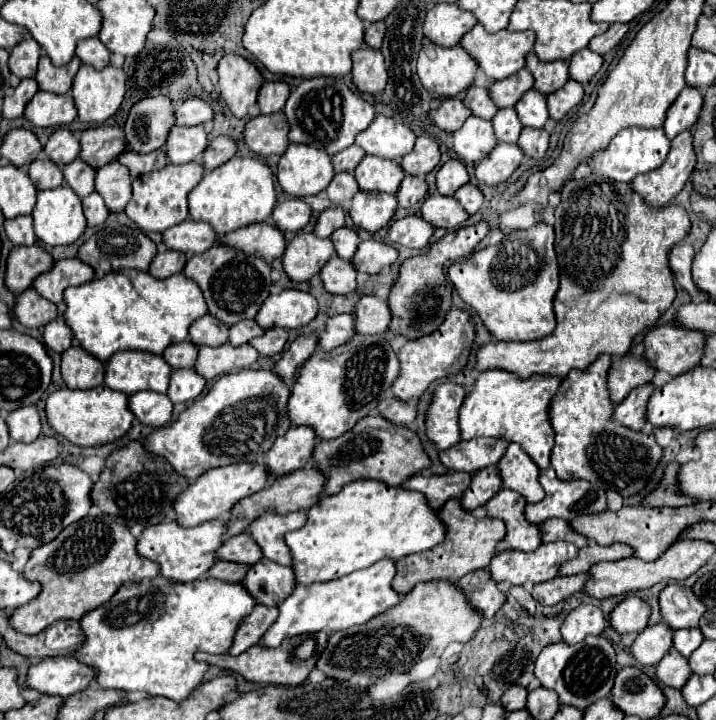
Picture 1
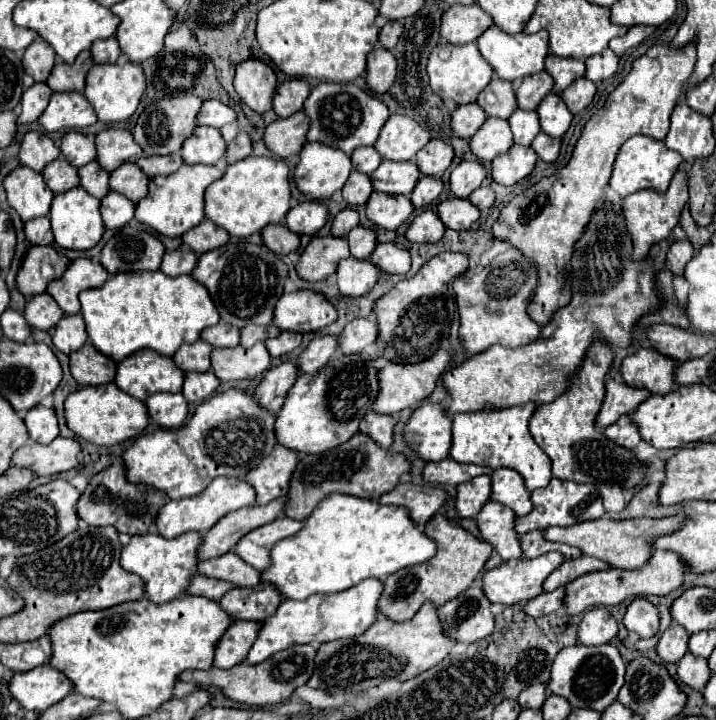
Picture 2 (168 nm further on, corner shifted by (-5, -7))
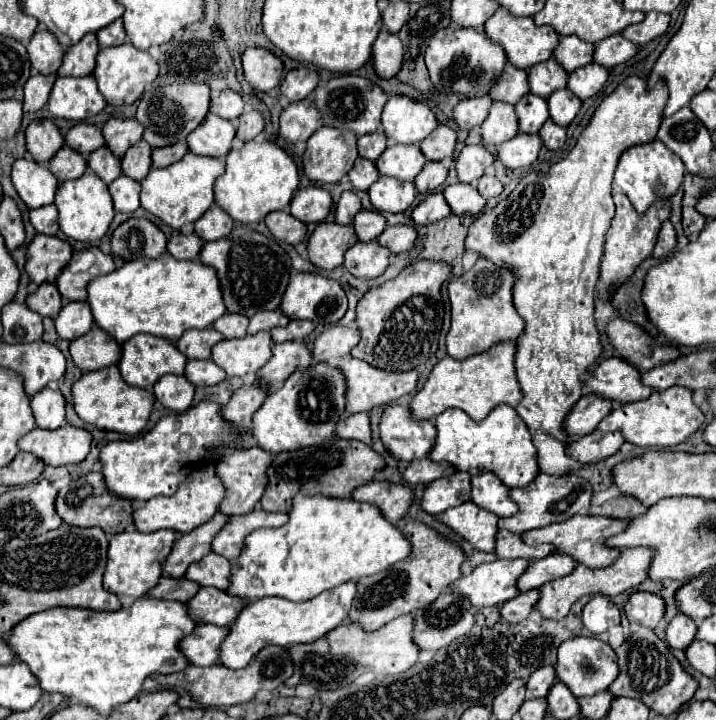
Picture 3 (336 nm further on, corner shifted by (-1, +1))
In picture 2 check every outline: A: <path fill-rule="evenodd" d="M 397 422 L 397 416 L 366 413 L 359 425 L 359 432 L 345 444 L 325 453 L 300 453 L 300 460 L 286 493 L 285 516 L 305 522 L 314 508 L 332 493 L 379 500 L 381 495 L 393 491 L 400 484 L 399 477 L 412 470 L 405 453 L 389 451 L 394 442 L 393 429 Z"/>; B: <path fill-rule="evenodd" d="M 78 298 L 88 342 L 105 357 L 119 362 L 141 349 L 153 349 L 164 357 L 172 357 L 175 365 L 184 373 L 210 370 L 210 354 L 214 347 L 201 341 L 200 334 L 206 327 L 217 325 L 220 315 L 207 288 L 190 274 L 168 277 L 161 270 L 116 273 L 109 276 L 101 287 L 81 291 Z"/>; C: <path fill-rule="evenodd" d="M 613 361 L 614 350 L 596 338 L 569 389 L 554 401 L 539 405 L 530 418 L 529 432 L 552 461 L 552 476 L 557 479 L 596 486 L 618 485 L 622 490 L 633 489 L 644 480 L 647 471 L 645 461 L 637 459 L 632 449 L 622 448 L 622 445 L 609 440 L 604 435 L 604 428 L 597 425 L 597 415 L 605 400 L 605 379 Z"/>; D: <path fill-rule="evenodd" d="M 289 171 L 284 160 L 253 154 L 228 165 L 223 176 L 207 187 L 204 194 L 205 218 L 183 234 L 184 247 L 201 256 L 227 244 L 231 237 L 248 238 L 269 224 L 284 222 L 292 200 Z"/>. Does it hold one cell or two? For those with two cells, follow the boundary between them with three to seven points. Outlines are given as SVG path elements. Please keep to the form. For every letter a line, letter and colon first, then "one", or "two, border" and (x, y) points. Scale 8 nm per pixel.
A: two, border (359, 432), (368, 434), (381, 447), (388, 449)
B: two, border (199, 339), (184, 343), (172, 356)
C: one
D: two, border (205, 218), (209, 218), (218, 224), (230, 237)

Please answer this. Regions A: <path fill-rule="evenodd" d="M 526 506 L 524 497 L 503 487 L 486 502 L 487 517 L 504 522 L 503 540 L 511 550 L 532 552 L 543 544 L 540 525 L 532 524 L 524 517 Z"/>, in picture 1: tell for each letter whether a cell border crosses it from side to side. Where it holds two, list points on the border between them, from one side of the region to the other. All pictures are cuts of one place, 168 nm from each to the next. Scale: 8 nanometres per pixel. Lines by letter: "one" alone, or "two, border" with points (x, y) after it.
A: one

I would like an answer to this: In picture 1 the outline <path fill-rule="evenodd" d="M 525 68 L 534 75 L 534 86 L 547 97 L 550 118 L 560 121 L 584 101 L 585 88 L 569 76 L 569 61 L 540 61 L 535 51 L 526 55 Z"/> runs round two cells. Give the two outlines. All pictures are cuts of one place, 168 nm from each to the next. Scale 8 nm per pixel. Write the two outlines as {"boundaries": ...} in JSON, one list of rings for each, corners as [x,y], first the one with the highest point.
{"boundaries":[[[[530,51],[526,55],[525,68],[534,75],[533,89],[545,94],[546,97],[555,90],[559,90],[570,79],[569,61],[540,61],[535,51]]],[[[568,79],[564,86],[555,90],[547,96],[548,110],[550,118],[554,121],[560,121],[569,111],[584,101],[585,88],[574,79]]]]}

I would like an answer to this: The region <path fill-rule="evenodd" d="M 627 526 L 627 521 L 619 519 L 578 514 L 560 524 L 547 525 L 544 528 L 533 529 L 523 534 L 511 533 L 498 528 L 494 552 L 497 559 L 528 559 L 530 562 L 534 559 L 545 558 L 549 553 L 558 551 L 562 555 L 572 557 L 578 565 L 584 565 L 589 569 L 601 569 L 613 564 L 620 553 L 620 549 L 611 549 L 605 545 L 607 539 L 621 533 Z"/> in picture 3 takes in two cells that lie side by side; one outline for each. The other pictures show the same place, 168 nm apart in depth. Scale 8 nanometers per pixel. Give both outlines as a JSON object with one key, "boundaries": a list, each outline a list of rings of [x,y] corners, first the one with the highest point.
{"boundaries":[[[[578,514],[569,518],[568,521],[563,521],[560,524],[547,525],[544,528],[533,529],[520,534],[520,536],[529,546],[551,544],[562,555],[572,557],[578,565],[584,565],[584,567],[588,567],[589,569],[601,569],[613,564],[620,553],[620,549],[611,549],[605,545],[607,539],[621,533],[627,526],[627,521],[619,519]]],[[[498,528],[495,543],[494,552],[497,559],[528,559],[530,562],[556,552],[551,544],[529,546],[521,539],[520,534],[501,528]]]]}

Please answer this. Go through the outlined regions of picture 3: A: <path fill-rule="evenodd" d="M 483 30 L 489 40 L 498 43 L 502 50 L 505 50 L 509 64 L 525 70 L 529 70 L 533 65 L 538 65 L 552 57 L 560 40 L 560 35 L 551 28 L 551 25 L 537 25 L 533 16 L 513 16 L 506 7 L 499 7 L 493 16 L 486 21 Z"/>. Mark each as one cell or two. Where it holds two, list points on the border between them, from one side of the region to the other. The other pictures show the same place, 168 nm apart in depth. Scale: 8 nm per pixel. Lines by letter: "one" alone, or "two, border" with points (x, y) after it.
A: one

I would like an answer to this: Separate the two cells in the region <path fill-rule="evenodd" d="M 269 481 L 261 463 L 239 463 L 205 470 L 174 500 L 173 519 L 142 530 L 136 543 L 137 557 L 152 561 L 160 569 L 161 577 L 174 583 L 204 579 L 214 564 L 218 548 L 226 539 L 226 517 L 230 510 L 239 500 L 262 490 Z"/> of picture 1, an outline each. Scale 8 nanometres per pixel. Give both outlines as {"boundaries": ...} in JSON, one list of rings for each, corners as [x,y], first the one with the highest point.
{"boundaries":[[[[239,463],[205,470],[174,500],[172,511],[175,522],[180,526],[193,527],[210,520],[226,519],[236,502],[262,490],[269,481],[261,463]]],[[[171,519],[142,530],[137,539],[137,557],[152,561],[160,569],[161,577],[174,583],[185,584],[193,580],[204,579],[215,561],[215,554],[225,541],[226,519],[210,520],[193,527],[180,526]]]]}

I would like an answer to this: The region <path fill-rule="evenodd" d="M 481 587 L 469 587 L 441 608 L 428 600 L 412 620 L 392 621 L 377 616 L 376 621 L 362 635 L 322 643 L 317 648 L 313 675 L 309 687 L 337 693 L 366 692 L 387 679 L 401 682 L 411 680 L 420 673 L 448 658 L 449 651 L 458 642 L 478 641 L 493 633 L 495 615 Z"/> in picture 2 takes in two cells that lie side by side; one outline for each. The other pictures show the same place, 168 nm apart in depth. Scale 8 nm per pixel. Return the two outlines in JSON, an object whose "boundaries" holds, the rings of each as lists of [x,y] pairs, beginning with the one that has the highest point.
{"boundaries":[[[[469,587],[438,608],[446,636],[458,642],[478,641],[493,633],[495,615],[481,587]]],[[[427,600],[412,620],[400,622],[377,616],[373,625],[362,635],[319,645],[313,675],[307,681],[307,685],[335,695],[350,691],[365,693],[387,679],[405,682],[448,658],[455,643],[458,641],[446,636],[442,629],[438,607]]]]}

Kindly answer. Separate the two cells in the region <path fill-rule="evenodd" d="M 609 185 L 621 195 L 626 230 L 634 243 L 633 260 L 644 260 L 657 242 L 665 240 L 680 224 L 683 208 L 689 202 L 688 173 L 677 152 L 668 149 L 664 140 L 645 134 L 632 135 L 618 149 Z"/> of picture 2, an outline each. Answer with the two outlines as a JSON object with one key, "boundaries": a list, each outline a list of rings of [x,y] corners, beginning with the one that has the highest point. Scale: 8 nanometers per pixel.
{"boundaries":[[[[645,134],[632,135],[618,149],[609,185],[621,197],[628,197],[642,191],[665,192],[682,162],[677,152],[665,146],[664,140],[653,139]]],[[[685,162],[680,163],[680,168],[673,176],[672,182],[665,192],[642,191],[635,192],[623,199],[622,208],[626,219],[626,230],[634,243],[633,260],[644,260],[650,249],[657,242],[665,240],[673,228],[680,224],[683,208],[689,202],[688,173],[685,171]]]]}

